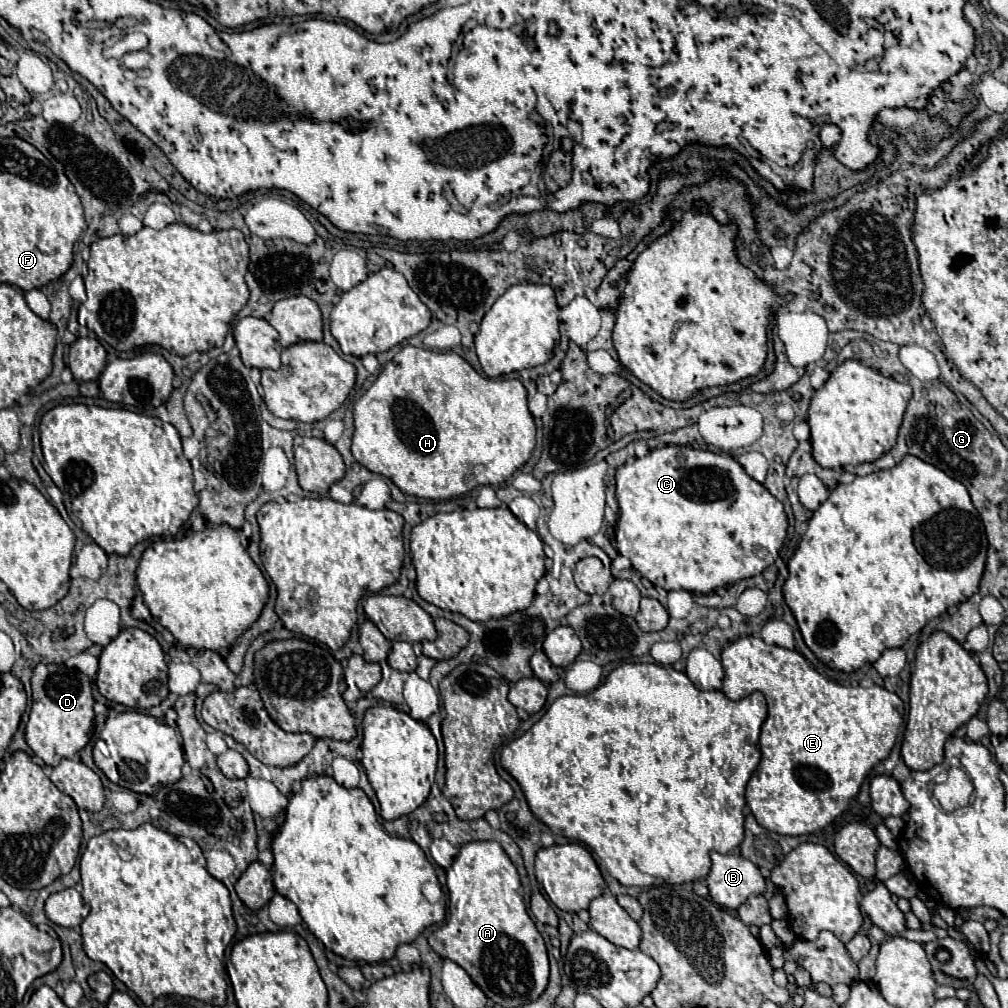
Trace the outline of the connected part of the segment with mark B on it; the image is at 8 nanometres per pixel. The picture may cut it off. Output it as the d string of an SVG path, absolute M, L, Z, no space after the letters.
M711 851L711 863L707 887L713 901L721 907L737 909L751 895L761 895L765 891L765 879L749 859L737 853L721 855Z

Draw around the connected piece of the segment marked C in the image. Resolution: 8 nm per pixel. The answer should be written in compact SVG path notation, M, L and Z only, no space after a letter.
M665 445L641 459L629 459L617 469L615 481L619 503L615 547L645 579L665 591L685 589L689 593L709 593L717 587L755 577L777 559L785 541L787 517L783 505L761 483L749 479L731 455Z

